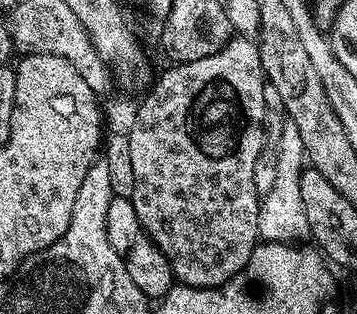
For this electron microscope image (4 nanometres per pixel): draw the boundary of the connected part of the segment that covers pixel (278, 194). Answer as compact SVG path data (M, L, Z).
M286 117L280 129L276 180L271 191L263 194L261 200L258 215L259 235L263 242L302 243L311 236L300 185L301 173L306 169L307 155L294 120Z

